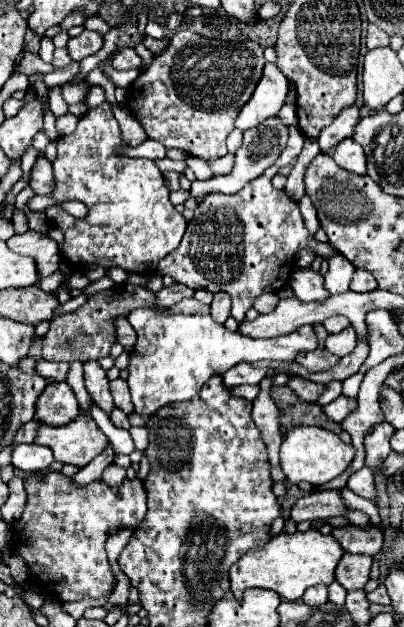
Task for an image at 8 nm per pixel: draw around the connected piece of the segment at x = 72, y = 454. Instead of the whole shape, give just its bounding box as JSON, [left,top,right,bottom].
[35,412,109,468]

